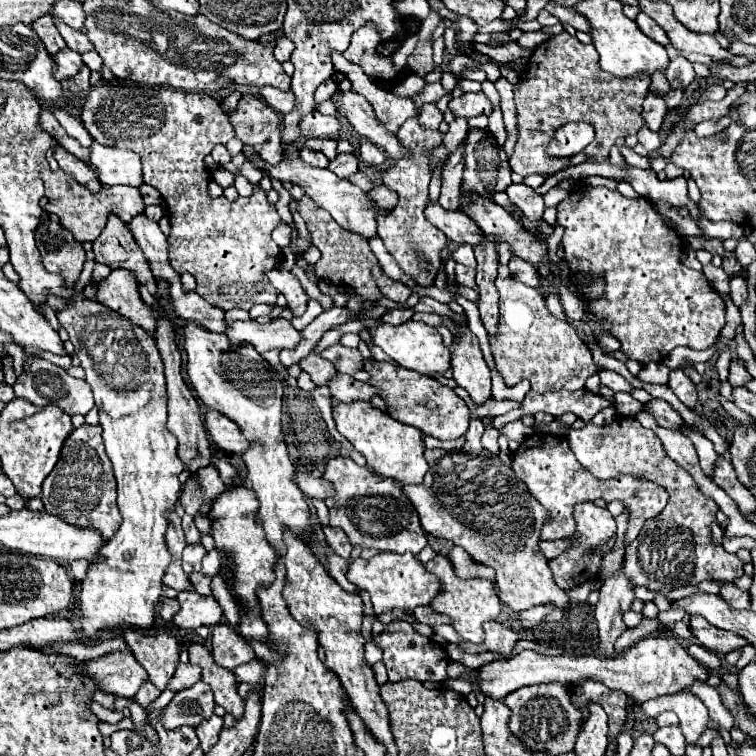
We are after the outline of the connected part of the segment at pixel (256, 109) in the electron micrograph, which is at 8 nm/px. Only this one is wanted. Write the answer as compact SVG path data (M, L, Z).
M244 93L238 107L226 115L236 131L236 137L244 145L254 147L254 151L272 165L282 161L278 111L272 111L272 107L268 107L268 103L260 97Z

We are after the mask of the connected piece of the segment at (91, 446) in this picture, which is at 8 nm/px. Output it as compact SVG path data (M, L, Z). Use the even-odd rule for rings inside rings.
M100 425L74 429L60 451L60 459L52 473L42 483L42 503L48 513L76 527L94 527L108 541L120 527L120 511L116 507L116 481L112 463L104 453Z

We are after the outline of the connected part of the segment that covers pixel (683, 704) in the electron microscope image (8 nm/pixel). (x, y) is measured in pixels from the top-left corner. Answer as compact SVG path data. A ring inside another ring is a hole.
M682 691L680 695L664 695L660 699L650 699L640 703L640 709L648 715L654 717L662 711L674 711L680 719L680 729L690 745L694 745L700 735L708 727L708 709L706 705L692 695L690 691Z

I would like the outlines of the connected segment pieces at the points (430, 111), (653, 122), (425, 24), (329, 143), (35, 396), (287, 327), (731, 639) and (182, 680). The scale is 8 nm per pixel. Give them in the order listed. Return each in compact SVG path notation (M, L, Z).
M432 103L430 105L422 105L422 111L418 115L418 121L420 121L422 127L426 127L426 129L438 129L442 119L444 119L444 115L436 109L436 105L432 105Z
M648 93L648 95L646 95L642 117L644 117L646 127L648 127L650 131L654 131L654 133L660 131L666 111L668 111L668 109L666 109L666 103L664 103L662 97L656 97L654 93Z
M430 13L430 17L426 21L422 21L420 27L420 41L416 45L416 51L408 57L408 69L414 71L416 75L424 77L426 73L430 73L434 69L434 61L432 61L432 43L430 43L430 33L436 29L440 21L438 13Z
M306 139L304 145L306 145L308 149L322 151L330 161L338 155L338 151L336 151L336 141L334 141L334 139Z
M28 355L24 367L26 369L22 371L22 375L14 383L16 397L24 397L24 399L28 399L30 403L34 403L38 407L54 403L62 411L66 411L68 415L76 415L76 413L86 415L90 411L90 407L94 407L94 399L92 399L92 391L90 391L88 383L70 377L62 367L58 367L58 365L42 359L38 355Z
M282 317L264 325L258 321L234 321L230 323L226 335L232 345L246 341L260 353L268 349L294 349L302 341L302 331L294 329L292 323Z
M700 617L690 619L690 629L700 641L700 645L714 653L730 653L730 651L736 651L748 645L748 641L740 639L740 635L712 627L706 619L700 619Z
M178 663L172 679L168 681L168 689L176 693L180 689L192 687L198 681L200 681L200 667L192 665L192 663Z

